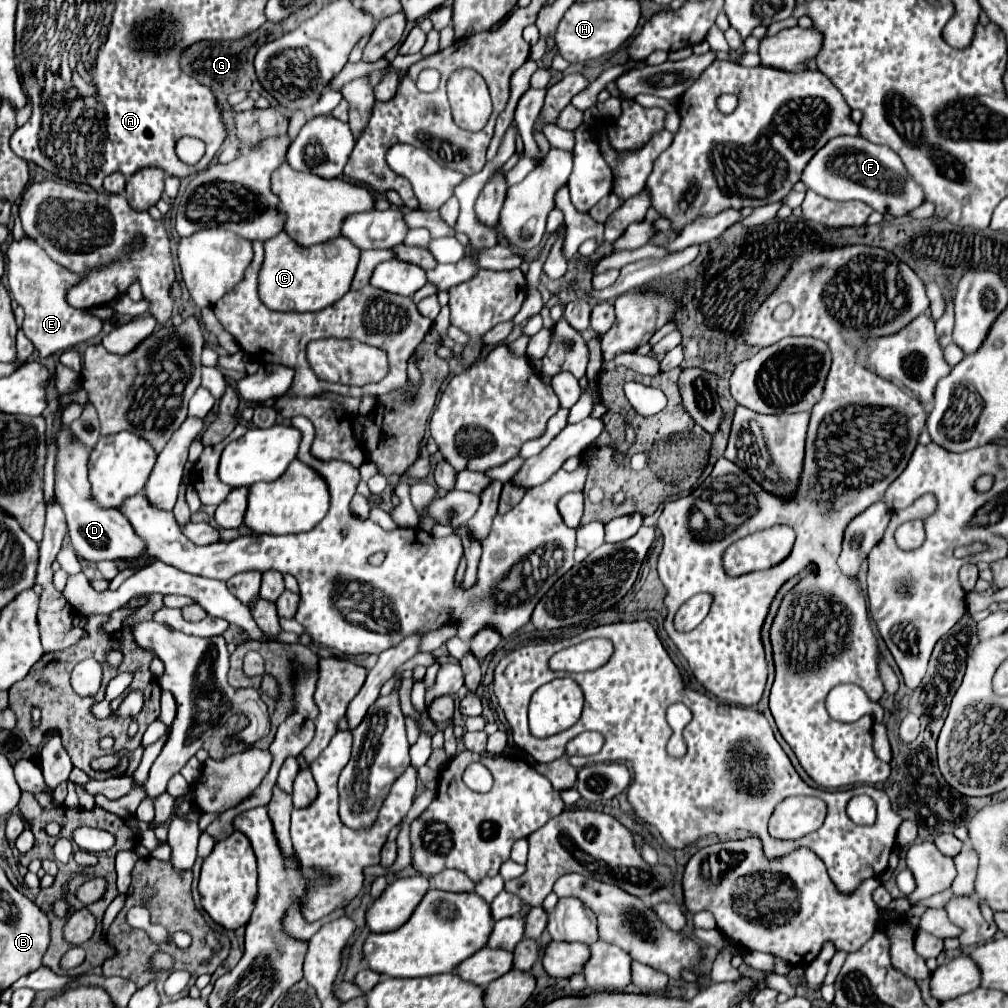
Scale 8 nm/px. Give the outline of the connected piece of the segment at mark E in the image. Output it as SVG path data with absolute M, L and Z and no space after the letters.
M24 237L22 241L10 241L8 251L6 251L8 255L6 275L8 275L8 289L10 289L12 299L16 299L20 307L24 307L22 331L34 343L38 353L42 357L48 357L52 353L72 349L80 341L94 339L102 331L104 321L96 317L94 313L90 313L88 309L72 307L66 299L68 291L76 287L78 283L82 283L86 275L70 273L66 267L54 263L42 251L44 249L38 247L28 237Z

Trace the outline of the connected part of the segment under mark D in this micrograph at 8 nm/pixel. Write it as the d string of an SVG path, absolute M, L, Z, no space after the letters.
M62 429L58 433L58 457L56 457L56 499L62 505L68 521L68 535L70 543L78 557L84 557L88 561L130 561L136 563L140 557L144 557L144 545L140 537L136 537L134 529L126 521L124 515L120 515L114 509L100 509L100 505L92 499L90 493L90 481L88 481L88 455L90 449L82 445L80 441L72 441L72 433L68 429Z

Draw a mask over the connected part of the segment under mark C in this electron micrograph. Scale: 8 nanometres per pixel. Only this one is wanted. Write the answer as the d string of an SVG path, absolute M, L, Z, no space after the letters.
M286 231L264 243L264 263L258 277L258 293L274 311L322 311L350 291L360 249L348 237L330 239L320 245L302 247Z

